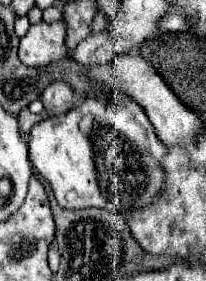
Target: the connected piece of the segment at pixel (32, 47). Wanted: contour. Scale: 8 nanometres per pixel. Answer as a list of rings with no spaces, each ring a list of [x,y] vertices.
[[[63,19],[55,23],[31,25],[29,33],[19,43],[19,59],[35,67],[47,65],[55,59],[63,59],[67,55],[65,37],[67,23]]]

